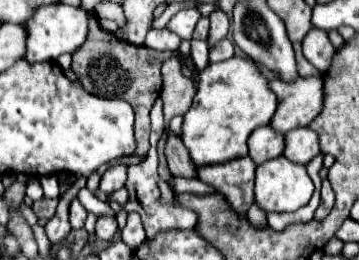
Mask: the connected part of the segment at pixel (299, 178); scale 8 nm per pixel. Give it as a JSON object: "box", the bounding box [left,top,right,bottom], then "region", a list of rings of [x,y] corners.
{"box":[255,156,313,212],"region":[[[279,156],[257,166],[255,202],[265,212],[295,212],[309,202],[311,194],[313,182],[303,164]]]}

